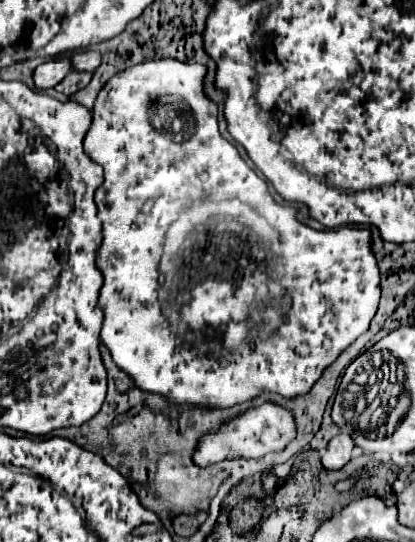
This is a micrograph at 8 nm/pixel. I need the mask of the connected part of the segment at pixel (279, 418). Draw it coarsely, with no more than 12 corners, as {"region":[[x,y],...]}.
{"region":[[265,402],[199,438],[195,464],[259,460],[295,440],[295,416]]}

